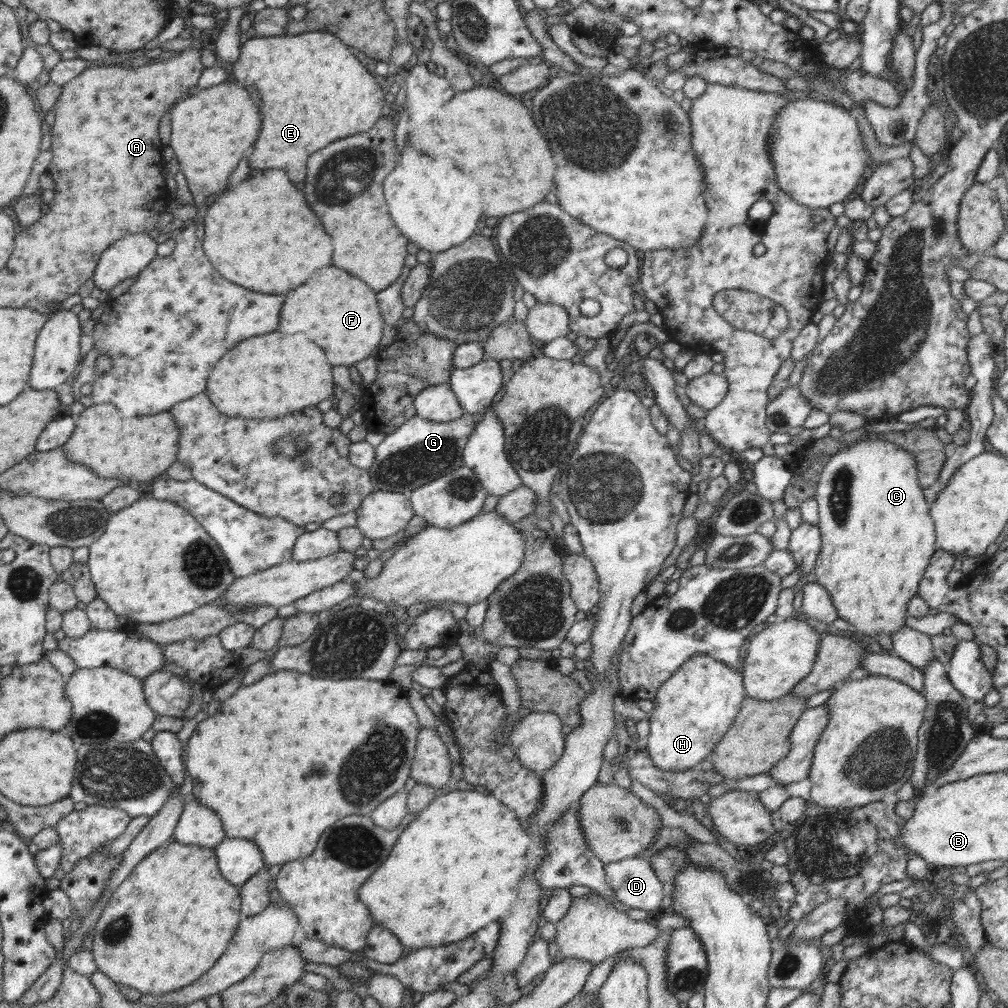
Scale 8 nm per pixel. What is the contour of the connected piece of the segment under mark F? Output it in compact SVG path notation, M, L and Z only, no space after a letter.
M328 266L316 270L310 276L310 282L304 282L288 294L282 308L282 322L278 332L306 332L310 340L318 342L318 346L326 350L330 364L349 367L372 355L372 350L378 348L384 336L384 327L376 292L346 270Z

